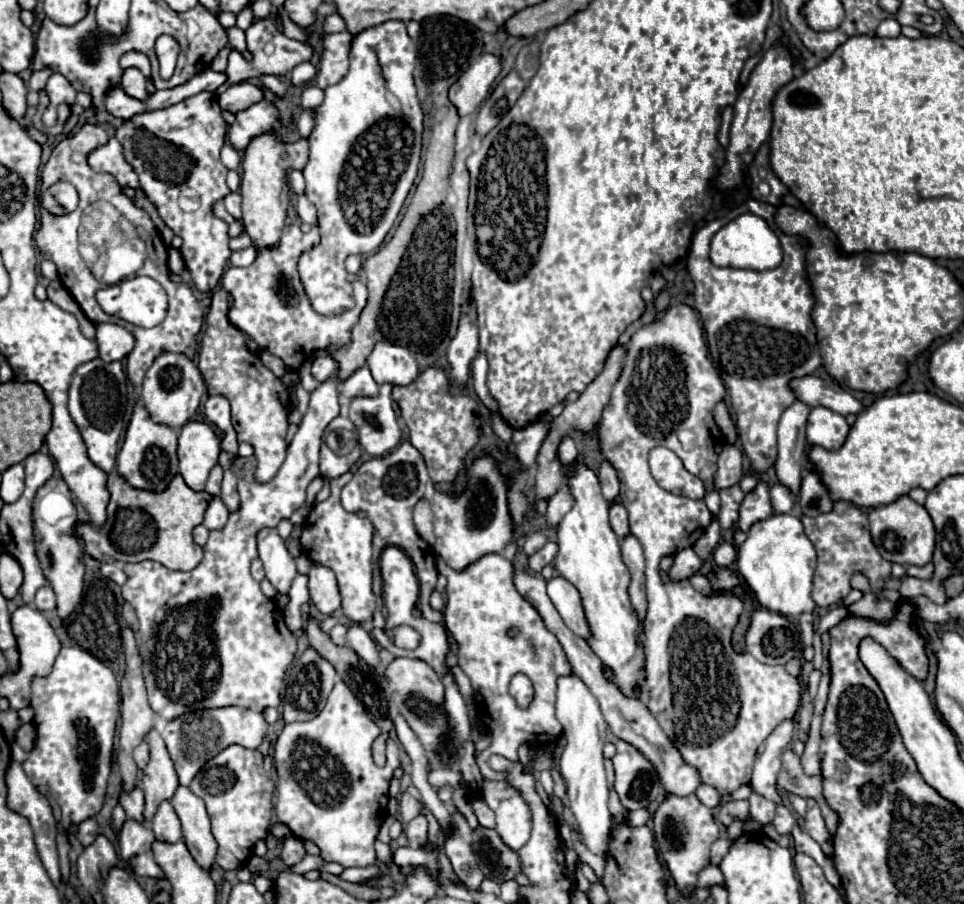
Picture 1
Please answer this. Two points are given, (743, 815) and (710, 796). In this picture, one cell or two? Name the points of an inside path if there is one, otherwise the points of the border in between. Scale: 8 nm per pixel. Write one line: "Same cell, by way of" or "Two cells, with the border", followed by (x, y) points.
Two cells, with the border (715, 810), (716, 808), (719, 808), (722, 804), (724, 804), (725, 799)

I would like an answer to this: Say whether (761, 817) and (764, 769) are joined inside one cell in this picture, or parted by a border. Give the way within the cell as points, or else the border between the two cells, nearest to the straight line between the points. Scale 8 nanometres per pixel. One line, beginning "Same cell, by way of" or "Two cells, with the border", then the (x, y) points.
Two cells, with the border (752, 790), (759, 793), (759, 795), (764, 795), (765, 797), (767, 797), (767, 799), (773, 800), (776, 804), (778, 804)

